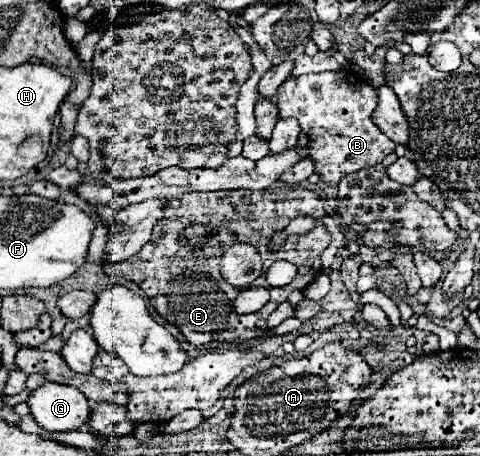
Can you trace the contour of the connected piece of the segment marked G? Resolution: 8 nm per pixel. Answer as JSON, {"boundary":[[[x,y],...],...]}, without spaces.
{"boundary":[[[46,382],[28,398],[34,420],[46,432],[68,432],[82,428],[90,418],[88,398],[72,386]]]}

